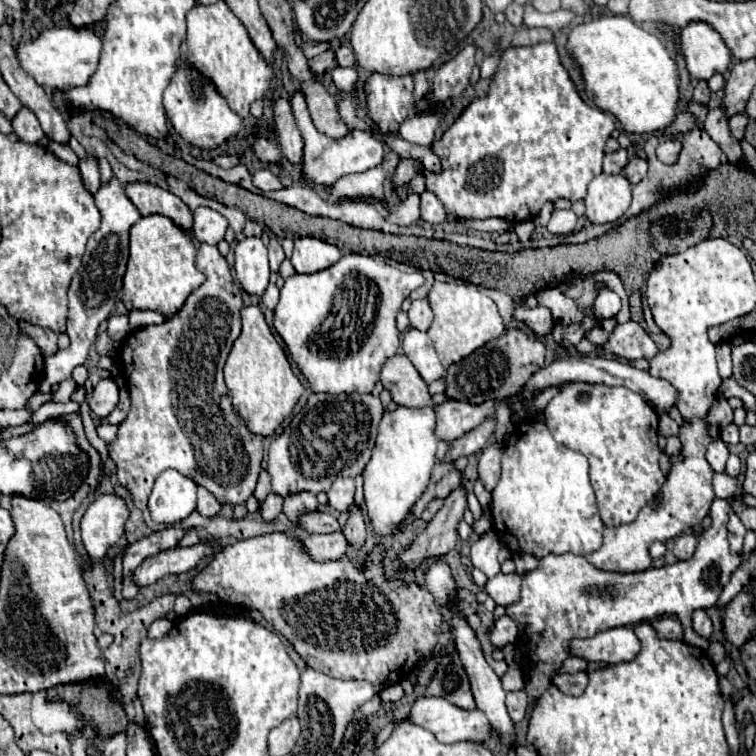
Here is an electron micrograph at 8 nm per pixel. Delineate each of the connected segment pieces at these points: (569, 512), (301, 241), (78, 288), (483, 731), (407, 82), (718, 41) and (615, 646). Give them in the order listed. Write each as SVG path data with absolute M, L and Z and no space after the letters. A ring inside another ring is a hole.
M530 419L516 425L502 453L502 477L492 491L492 525L504 547L512 553L530 553L536 559L546 555L588 555L602 545L602 521L596 507L596 495L588 477L588 461L582 453L554 441L542 421Z
M298 237L294 239L294 253L292 253L292 265L296 273L316 273L322 271L334 263L338 263L342 257L340 249L336 245L330 245L316 237Z
M114 177L110 183L102 185L98 193L94 195L96 207L102 215L100 229L92 233L86 245L86 253L82 257L82 267L72 279L72 285L68 289L68 335L70 335L70 347L68 347L68 377L76 365L82 365L88 357L88 351L92 343L96 341L96 333L102 321L110 317L110 311L114 309L114 303L118 299L118 291L122 287L122 277L128 263L128 229L132 223L136 223L142 215L134 207L134 203L124 193L124 187Z
M420 697L416 699L412 711L408 713L412 723L432 731L442 743L474 741L484 743L492 735L492 725L480 709L460 709L440 697Z
M372 73L364 85L366 89L366 113L372 119L372 123L382 133L396 133L398 127L406 117L410 117L412 109L412 91L414 91L414 79L412 75L384 75L384 73Z
M690 21L680 29L680 49L694 79L710 79L714 73L726 73L732 63L732 53L724 39L704 21Z
M614 627L600 631L588 639L572 639L568 653L596 663L632 661L640 651L640 641L630 627Z

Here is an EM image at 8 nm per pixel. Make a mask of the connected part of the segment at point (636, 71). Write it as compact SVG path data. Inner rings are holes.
M602 15L574 27L568 37L568 49L582 69L588 97L592 97L602 111L616 115L628 133L664 131L674 121L680 103L680 73L672 53L660 37L644 31L626 15Z

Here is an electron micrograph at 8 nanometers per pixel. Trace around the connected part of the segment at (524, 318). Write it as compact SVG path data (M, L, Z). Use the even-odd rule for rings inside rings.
M516 307L513 318L517 321L526 323L526 327L536 333L536 335L546 335L552 331L554 321L552 315L546 307L536 307L536 309L524 309L524 307Z

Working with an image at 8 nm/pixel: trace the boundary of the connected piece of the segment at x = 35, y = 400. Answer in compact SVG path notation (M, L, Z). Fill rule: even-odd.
M38 391L29 399L27 403L27 410L36 411L36 409L39 409L44 403L50 402L51 398L52 398L51 392L43 393L41 391Z

